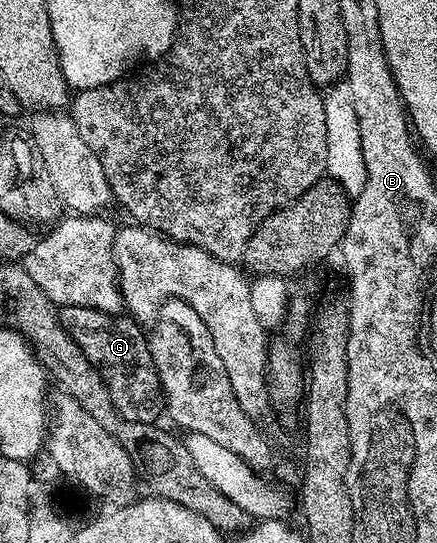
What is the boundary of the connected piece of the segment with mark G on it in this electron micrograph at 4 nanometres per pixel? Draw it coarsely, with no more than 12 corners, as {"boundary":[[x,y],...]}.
{"boundary":[[63,306],[65,331],[127,420],[156,423],[165,393],[132,317]]}

